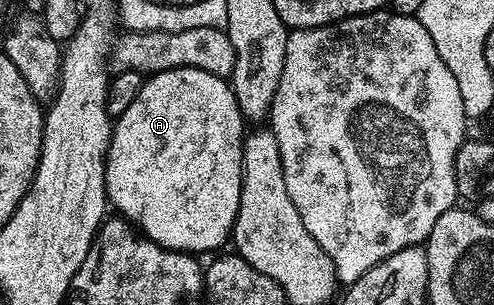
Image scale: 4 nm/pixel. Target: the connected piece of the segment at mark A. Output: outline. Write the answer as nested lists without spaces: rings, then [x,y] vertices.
[[[177,67],[167,71],[158,71],[149,76],[143,82],[140,94],[124,113],[117,116],[110,133],[110,148],[106,154],[106,198],[109,206],[114,207],[121,218],[129,221],[145,238],[153,243],[159,243],[170,251],[184,251],[187,253],[199,253],[198,251],[217,252],[222,242],[231,238],[236,221],[236,213],[240,209],[240,193],[242,192],[242,131],[244,118],[240,105],[234,96],[231,84],[227,80],[216,77],[212,73],[204,73],[204,69],[192,69],[191,67]]]

